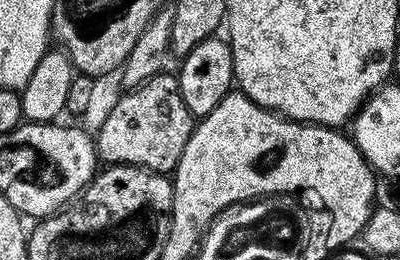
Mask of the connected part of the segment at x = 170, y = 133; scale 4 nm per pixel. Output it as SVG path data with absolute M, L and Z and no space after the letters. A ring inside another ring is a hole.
M164 70L149 78L136 88L124 91L123 97L107 112L107 117L99 124L99 133L94 133L95 151L104 165L131 164L134 168L144 168L150 172L174 173L181 154L185 154L185 142L193 134L197 117L185 106L185 98L179 93L179 81L170 71Z

